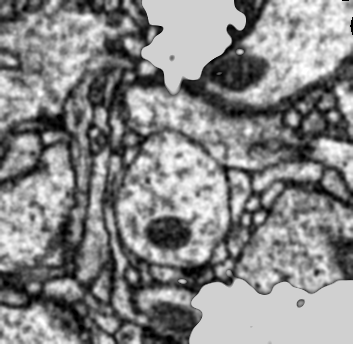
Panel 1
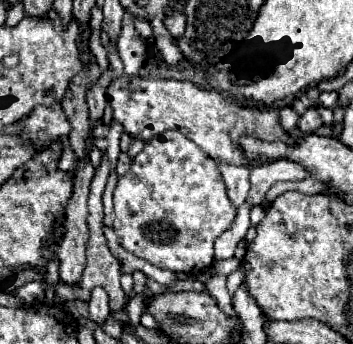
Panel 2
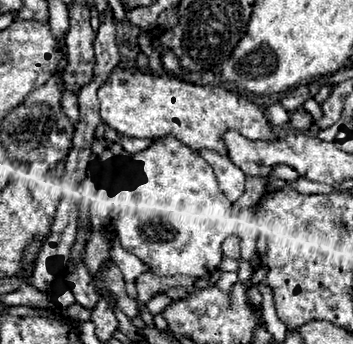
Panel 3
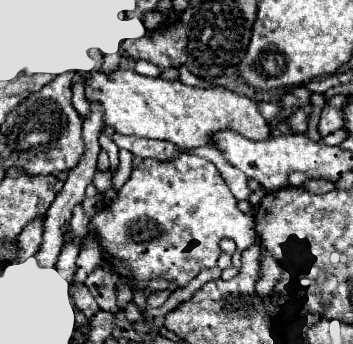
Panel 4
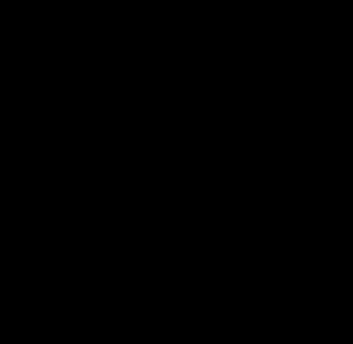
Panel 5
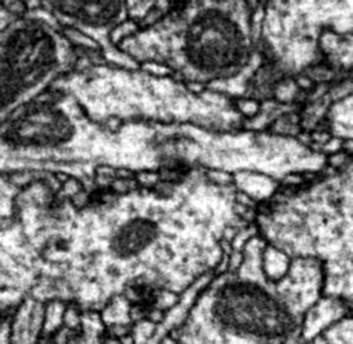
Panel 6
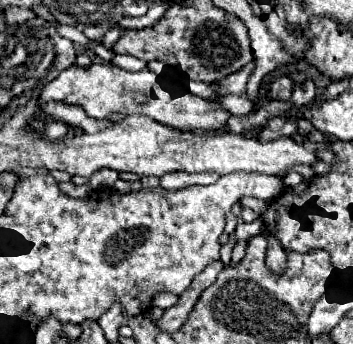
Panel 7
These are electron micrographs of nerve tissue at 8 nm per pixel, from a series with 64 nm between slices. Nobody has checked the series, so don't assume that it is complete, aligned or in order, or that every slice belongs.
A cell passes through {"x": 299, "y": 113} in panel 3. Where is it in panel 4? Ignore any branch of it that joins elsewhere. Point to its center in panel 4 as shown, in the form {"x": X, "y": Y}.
{"x": 299, "y": 121}

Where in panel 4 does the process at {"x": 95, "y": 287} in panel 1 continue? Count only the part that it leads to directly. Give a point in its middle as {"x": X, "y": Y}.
{"x": 101, "y": 326}

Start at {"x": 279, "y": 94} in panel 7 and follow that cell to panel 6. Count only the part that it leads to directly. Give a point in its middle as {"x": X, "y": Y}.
{"x": 286, "y": 91}

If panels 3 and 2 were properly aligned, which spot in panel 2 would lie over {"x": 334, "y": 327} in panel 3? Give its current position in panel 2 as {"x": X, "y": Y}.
{"x": 328, "y": 325}

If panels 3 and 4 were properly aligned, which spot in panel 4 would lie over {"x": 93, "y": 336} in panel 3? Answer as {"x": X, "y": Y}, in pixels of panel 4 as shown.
{"x": 87, "y": 334}

